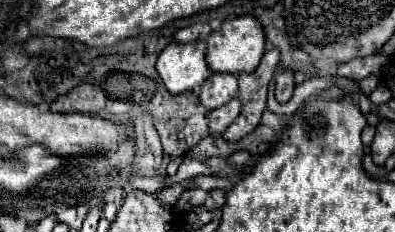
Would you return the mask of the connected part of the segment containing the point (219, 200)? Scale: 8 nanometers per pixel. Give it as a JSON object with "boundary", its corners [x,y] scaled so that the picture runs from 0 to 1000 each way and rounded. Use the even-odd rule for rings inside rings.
{"boundary":[[[542,815],[537,849],[527,849],[527,858],[522,858],[516,892],[522,892],[527,909],[537,909],[537,901],[562,901],[562,892],[567,892],[567,875],[572,875],[572,832],[562,832],[562,823],[547,823],[547,815]]]}

